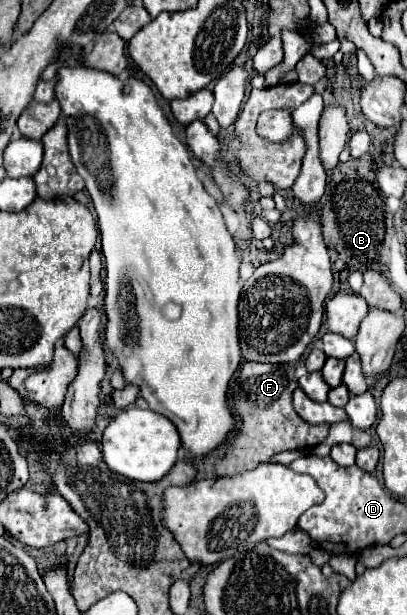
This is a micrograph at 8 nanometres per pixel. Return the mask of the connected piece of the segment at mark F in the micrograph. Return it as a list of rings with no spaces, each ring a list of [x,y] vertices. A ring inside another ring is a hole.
[[[249,361],[243,363],[227,391],[231,413],[237,421],[237,427],[229,441],[227,453],[221,457],[221,463],[215,465],[215,473],[219,477],[231,477],[249,471],[259,463],[267,463],[275,453],[281,451],[313,449],[327,437],[327,425],[307,425],[301,417],[297,417],[291,399],[297,387],[299,385],[291,365],[269,365]]]

